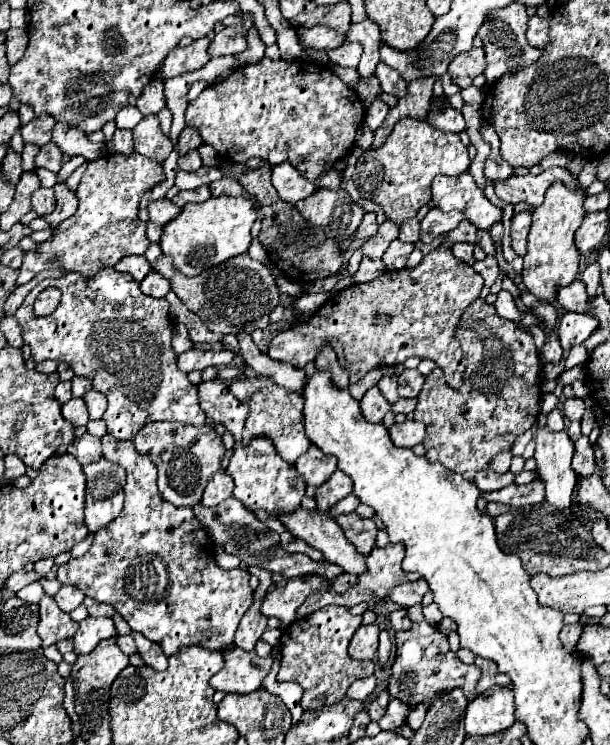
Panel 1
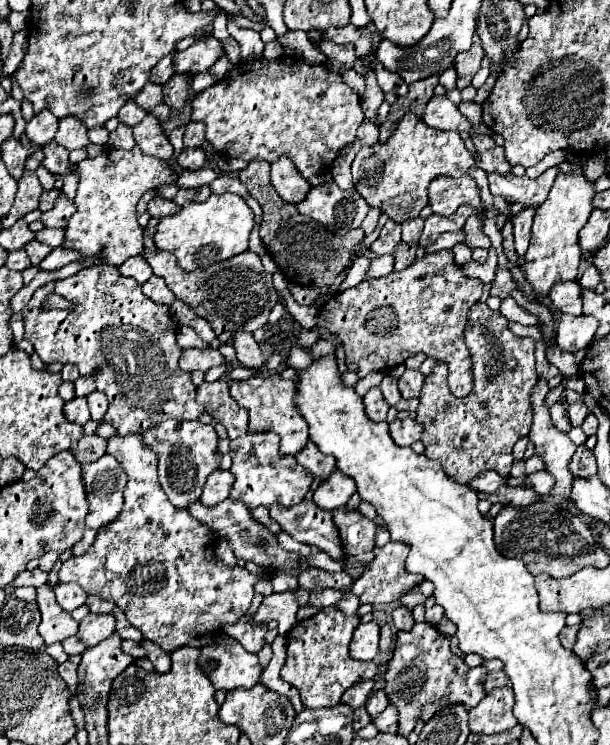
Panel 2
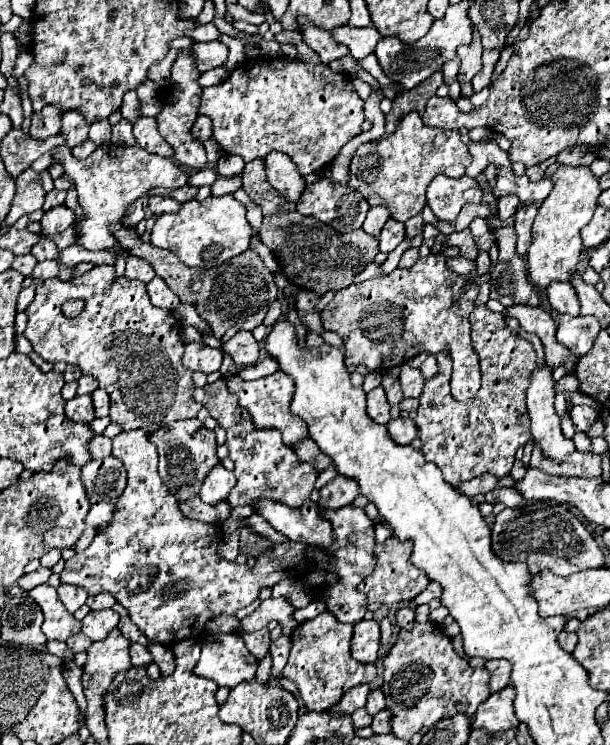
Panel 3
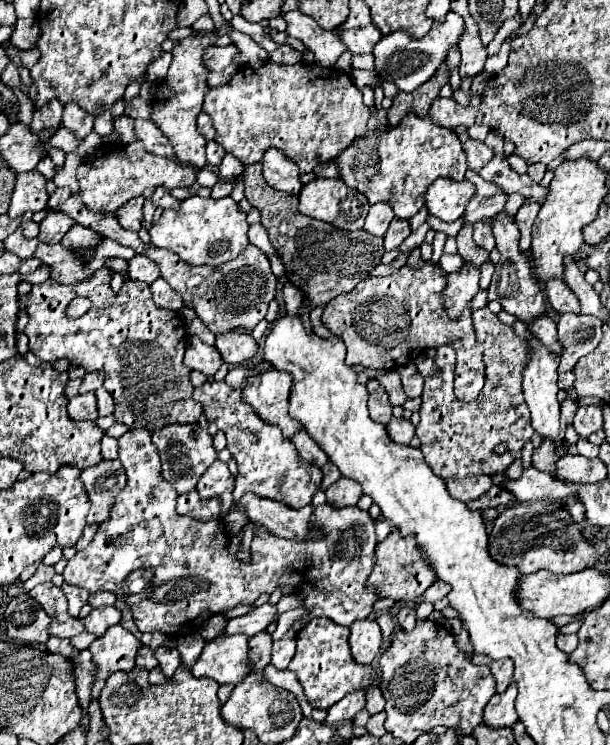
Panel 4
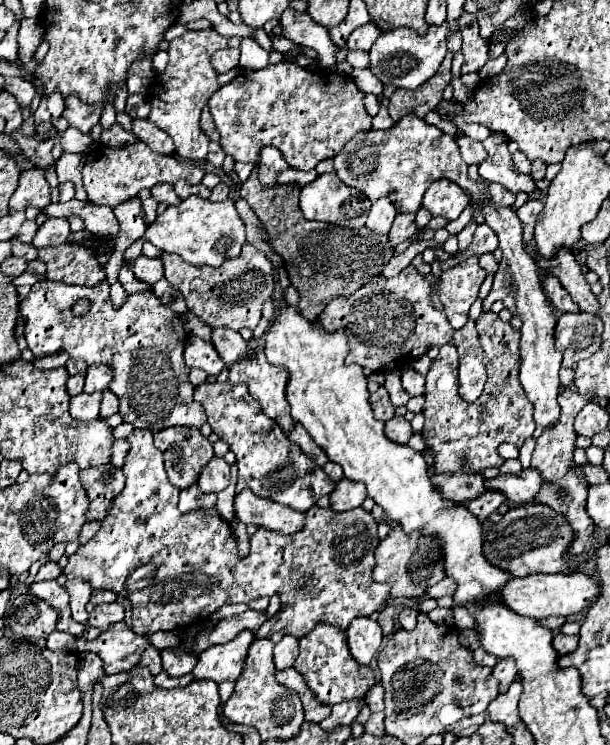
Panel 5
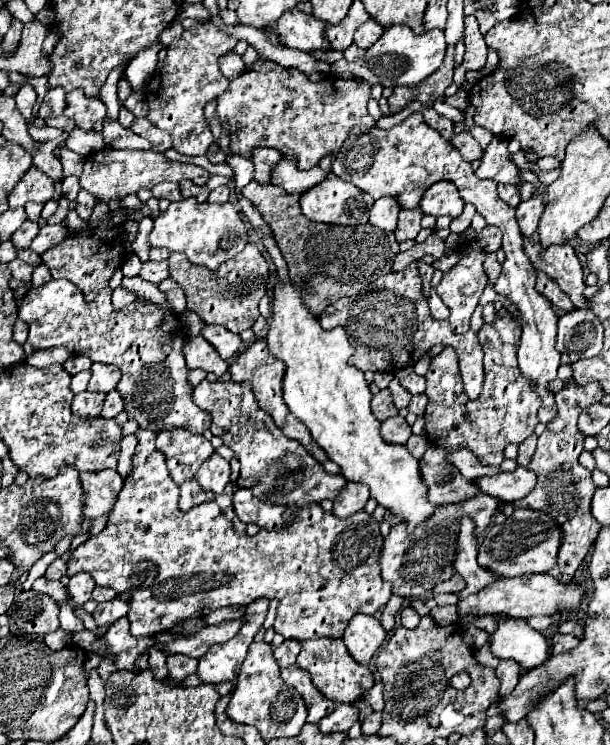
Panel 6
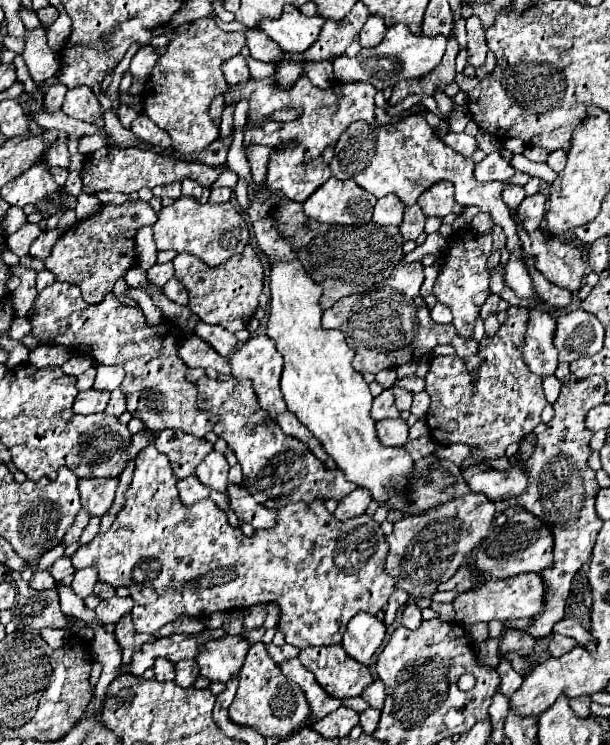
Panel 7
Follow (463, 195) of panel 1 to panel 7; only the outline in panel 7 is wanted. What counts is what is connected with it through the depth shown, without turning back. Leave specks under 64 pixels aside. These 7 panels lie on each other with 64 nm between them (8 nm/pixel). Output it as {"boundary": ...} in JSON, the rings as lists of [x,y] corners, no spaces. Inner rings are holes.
{"boundary":[[[436,182],[426,192],[420,194],[418,206],[426,216],[448,216],[460,214],[462,206],[454,200],[454,186],[450,182]]]}

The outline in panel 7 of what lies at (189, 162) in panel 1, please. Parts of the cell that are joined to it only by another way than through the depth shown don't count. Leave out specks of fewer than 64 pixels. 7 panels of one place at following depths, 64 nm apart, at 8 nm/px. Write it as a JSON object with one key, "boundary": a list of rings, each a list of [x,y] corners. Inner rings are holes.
{"boundary":[[[200,18],[190,24],[184,34],[168,42],[166,54],[158,58],[142,92],[144,114],[172,136],[172,146],[178,152],[198,152],[218,140],[220,128],[208,116],[208,106],[214,96],[228,92],[222,74],[222,64],[240,54],[246,46],[242,32],[224,32],[210,18]]]}

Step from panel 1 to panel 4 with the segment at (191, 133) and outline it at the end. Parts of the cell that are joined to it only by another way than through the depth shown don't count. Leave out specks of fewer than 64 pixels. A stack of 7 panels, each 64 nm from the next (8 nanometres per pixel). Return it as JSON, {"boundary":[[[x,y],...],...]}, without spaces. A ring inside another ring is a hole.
{"boundary":[[[200,112],[200,116],[198,116],[198,130],[200,130],[200,134],[202,134],[206,140],[214,140],[216,130],[214,130],[212,120],[210,120],[210,116],[208,116],[206,112]]]}

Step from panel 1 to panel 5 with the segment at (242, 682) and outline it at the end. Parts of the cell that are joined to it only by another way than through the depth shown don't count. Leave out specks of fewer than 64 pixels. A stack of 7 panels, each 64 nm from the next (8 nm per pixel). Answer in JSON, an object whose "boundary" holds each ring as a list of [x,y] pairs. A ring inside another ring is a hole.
{"boundary":[[[242,630],[234,640],[204,650],[198,656],[194,676],[198,680],[214,680],[216,684],[224,680],[234,682],[242,674],[246,650],[252,640],[254,640],[254,632]]]}

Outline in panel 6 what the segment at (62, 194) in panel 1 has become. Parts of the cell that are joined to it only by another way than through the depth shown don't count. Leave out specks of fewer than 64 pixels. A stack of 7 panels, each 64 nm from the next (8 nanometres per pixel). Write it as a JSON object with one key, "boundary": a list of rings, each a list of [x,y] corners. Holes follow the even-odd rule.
{"boundary":[[[46,224],[46,226],[42,226],[42,228],[40,228],[40,234],[32,240],[30,248],[32,248],[34,252],[42,254],[42,252],[50,250],[52,246],[60,244],[66,236],[68,236],[68,228],[66,228],[64,224],[54,224],[54,226]]]}

